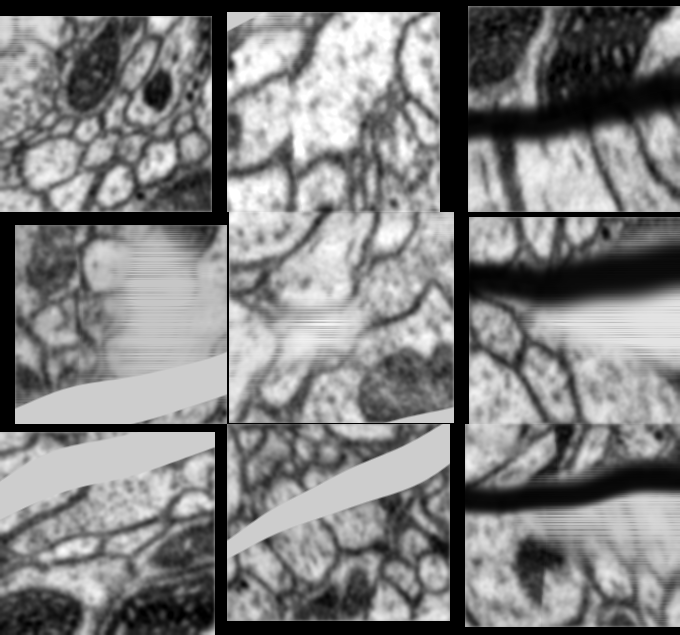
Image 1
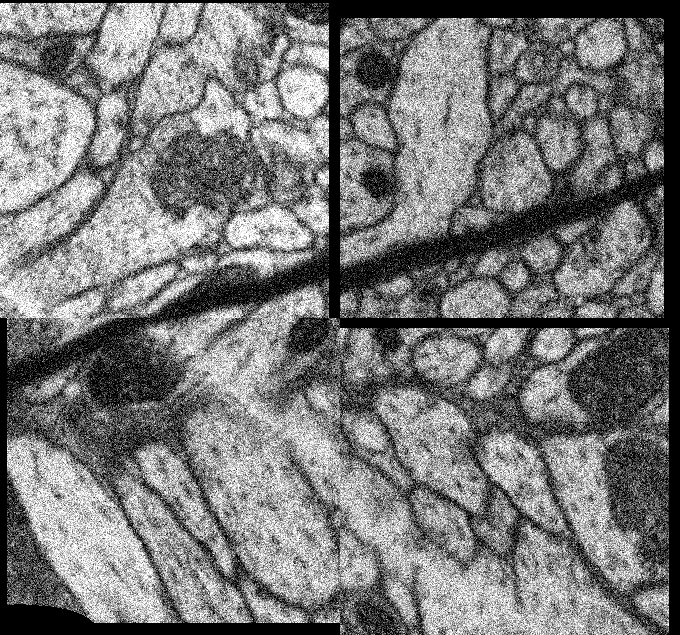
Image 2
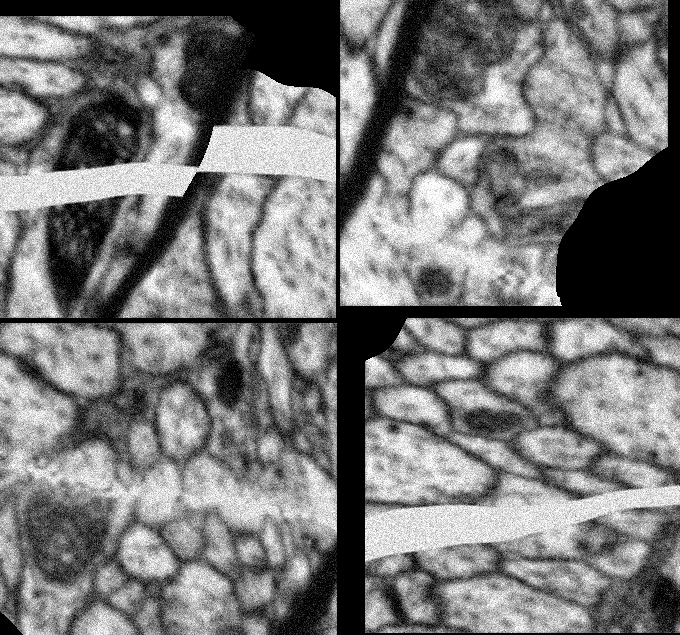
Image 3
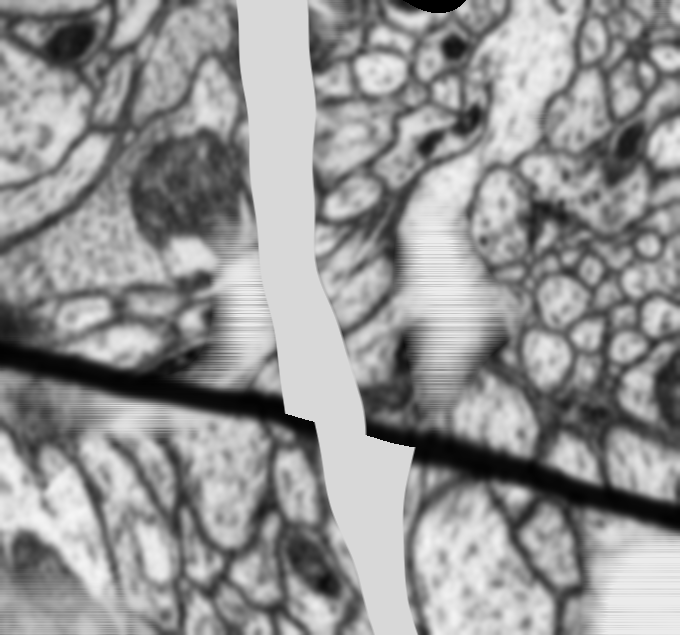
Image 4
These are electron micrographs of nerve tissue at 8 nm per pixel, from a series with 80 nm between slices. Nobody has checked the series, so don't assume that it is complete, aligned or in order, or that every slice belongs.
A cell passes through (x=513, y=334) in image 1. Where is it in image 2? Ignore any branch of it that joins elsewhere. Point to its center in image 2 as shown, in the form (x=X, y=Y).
(x=447, y=524)

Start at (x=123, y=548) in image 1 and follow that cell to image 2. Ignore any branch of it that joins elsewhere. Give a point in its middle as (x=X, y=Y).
(x=138, y=289)

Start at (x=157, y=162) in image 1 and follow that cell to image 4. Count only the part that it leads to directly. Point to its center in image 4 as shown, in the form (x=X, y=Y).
(x=661, y=317)

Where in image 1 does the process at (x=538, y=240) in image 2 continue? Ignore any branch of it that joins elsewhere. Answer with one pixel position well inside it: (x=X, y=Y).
(x=113, y=115)

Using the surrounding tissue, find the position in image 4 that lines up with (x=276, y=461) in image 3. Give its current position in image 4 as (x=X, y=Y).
(x=490, y=268)

